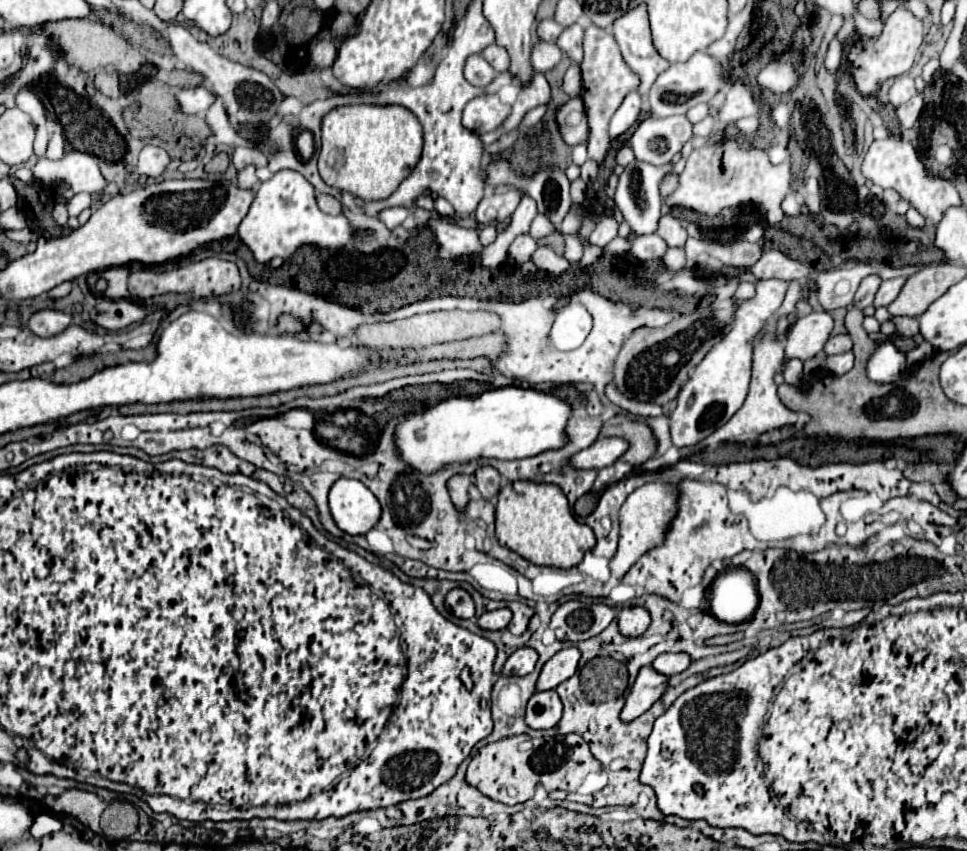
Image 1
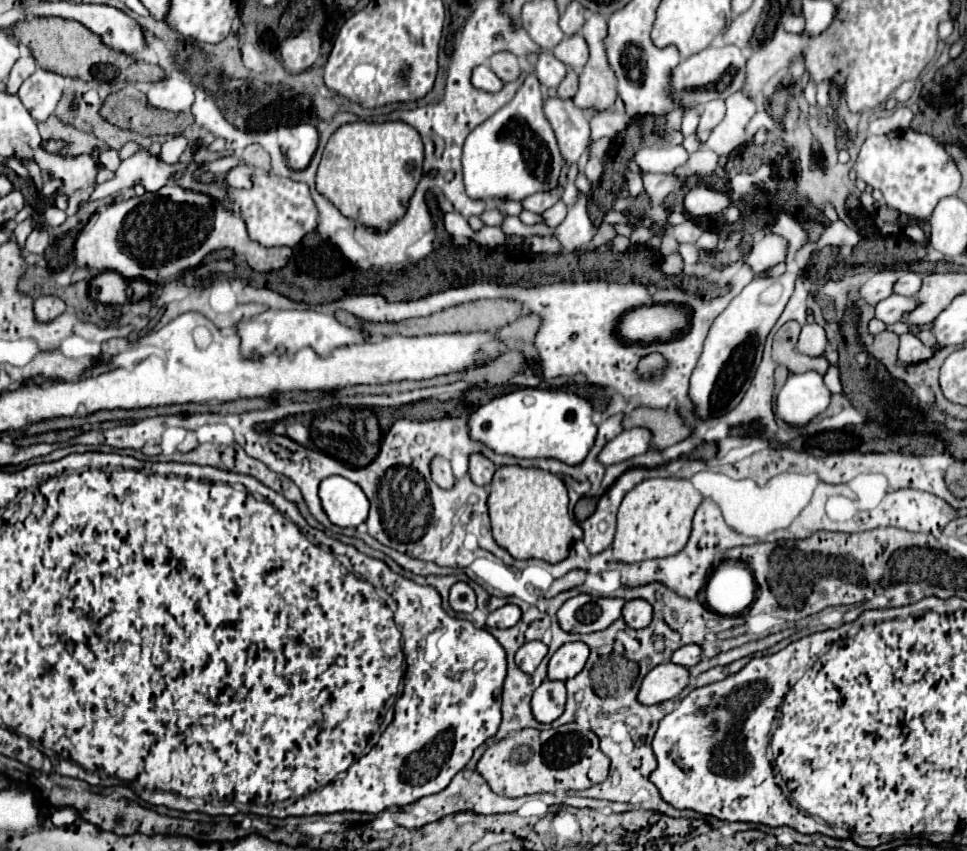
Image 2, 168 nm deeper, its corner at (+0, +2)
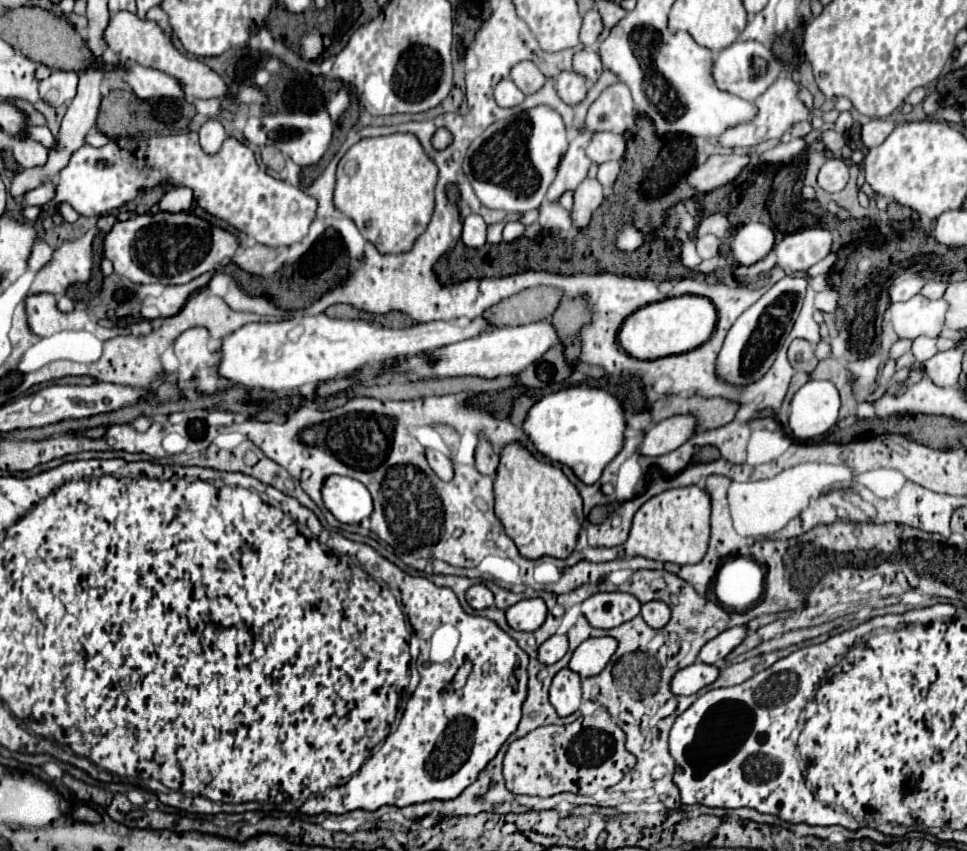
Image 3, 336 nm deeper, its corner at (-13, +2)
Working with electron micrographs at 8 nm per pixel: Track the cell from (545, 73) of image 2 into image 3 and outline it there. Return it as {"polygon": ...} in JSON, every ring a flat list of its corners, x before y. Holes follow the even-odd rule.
{"polygon":[[561,72,557,78,557,94,567,106,577,106,587,98,587,86,577,72]]}

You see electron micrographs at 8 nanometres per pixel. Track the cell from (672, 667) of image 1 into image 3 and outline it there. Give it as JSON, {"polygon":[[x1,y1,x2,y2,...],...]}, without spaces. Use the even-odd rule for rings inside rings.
{"polygon":[[735,626,735,628,729,628,725,632,721,632,719,636,715,636,713,640,709,640,701,648,699,660,705,662,705,664,715,664,717,660,723,660,733,648,737,648,745,640,747,632,749,632,747,626]]}

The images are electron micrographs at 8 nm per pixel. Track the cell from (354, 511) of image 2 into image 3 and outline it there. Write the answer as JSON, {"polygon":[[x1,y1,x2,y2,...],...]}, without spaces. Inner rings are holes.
{"polygon":[[331,474,325,478,321,488,325,508,343,524,359,524,373,512,371,494,367,488,353,478]]}

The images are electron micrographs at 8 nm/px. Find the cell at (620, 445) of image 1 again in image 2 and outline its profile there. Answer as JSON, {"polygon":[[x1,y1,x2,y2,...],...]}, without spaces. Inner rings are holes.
{"polygon":[[632,428,632,430,624,430,622,434,618,434,614,440,610,440,602,452,598,454,598,462,604,466,616,464,616,462,624,462,632,456,644,454,650,450,650,432,646,428]]}

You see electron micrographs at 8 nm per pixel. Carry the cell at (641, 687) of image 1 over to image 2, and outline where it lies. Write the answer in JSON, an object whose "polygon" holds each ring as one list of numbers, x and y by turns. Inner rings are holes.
{"polygon":[[666,662,656,668,652,668,646,678,640,684,638,702,640,704,660,704,666,702,682,692,682,688,688,684,688,670]]}

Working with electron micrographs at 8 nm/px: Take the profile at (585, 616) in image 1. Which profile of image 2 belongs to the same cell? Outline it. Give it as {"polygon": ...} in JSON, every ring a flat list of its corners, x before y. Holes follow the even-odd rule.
{"polygon":[[578,594,562,604,556,614,556,622,564,632,590,634,608,628,620,618,622,598,596,598]]}

